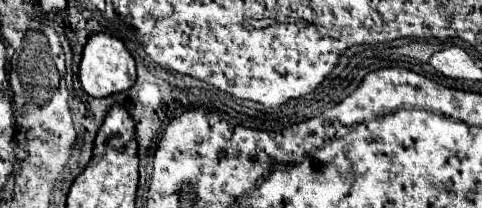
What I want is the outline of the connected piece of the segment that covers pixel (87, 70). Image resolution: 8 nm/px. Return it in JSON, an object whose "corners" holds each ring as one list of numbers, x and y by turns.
{"corners":[[93,33,87,39,87,45,83,49,83,59,79,65,79,79,81,79,83,89,91,97,105,97,117,91,125,91,135,83,135,59,119,37,107,35,107,33]]}

